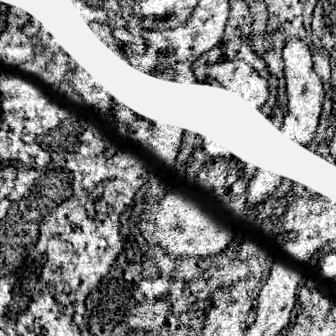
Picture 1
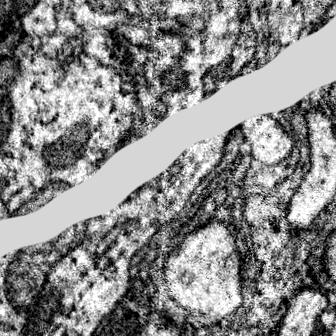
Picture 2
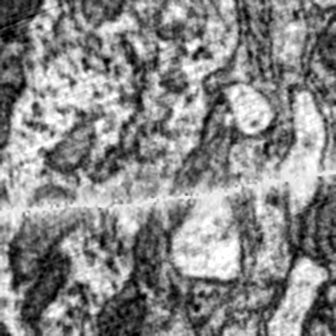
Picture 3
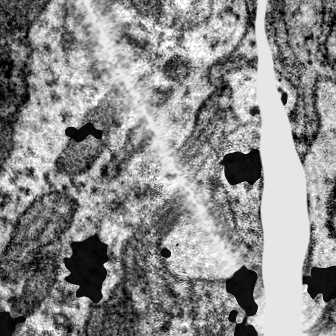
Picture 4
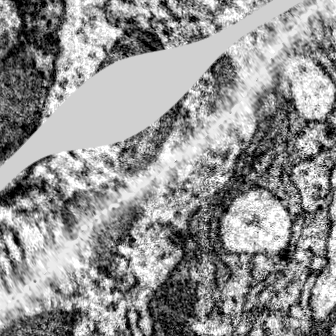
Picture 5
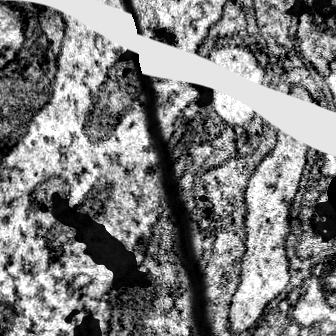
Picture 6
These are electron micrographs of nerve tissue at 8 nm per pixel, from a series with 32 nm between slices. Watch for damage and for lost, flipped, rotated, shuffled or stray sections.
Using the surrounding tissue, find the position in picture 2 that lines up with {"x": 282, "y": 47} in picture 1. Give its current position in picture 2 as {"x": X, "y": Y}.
{"x": 302, "y": 111}

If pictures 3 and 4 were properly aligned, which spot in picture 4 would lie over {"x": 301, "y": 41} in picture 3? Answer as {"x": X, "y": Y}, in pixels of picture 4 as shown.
{"x": 316, "y": 25}

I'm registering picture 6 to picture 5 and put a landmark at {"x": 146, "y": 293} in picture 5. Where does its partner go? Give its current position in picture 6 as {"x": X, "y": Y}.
{"x": 99, "y": 289}

